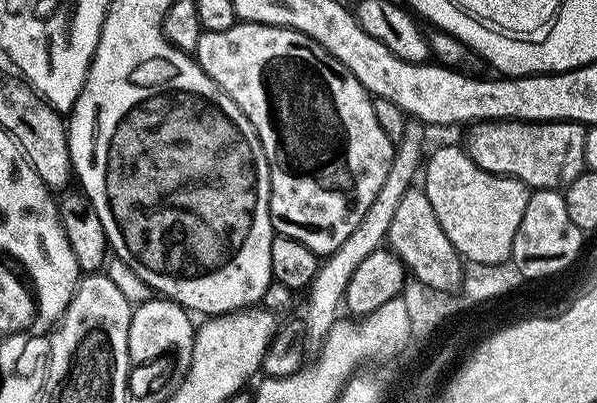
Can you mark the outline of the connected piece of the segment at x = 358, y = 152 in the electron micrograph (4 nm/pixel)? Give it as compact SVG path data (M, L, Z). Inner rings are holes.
M237 21L224 31L203 31L196 41L193 58L205 74L243 110L245 117L249 117L261 141L271 178L271 225L274 234L284 235L293 241L301 241L301 245L305 245L312 253L320 257L332 255L334 251L341 249L341 245L349 241L349 233L353 233L353 229L361 225L365 213L369 213L369 205L373 205L377 193L381 193L381 185L385 185L385 177L389 177L389 169L395 156L396 144L392 143L385 129L381 129L377 121L371 92L366 91L361 81L357 81L357 77L353 77L353 73L349 73L349 69L341 65L341 61L337 61L337 57L328 53L320 43L291 27L274 27L264 23Z

